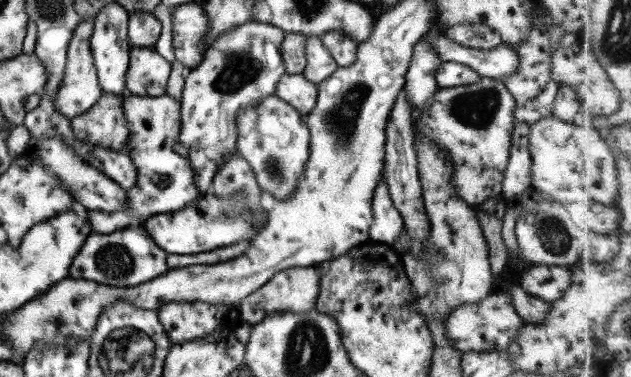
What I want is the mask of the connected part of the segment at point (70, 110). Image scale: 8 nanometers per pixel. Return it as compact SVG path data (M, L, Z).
M87 19L77 24L66 53L65 75L55 99L55 108L70 120L91 109L103 94L98 82L93 55L91 55L91 46L89 46L93 23L93 19Z

